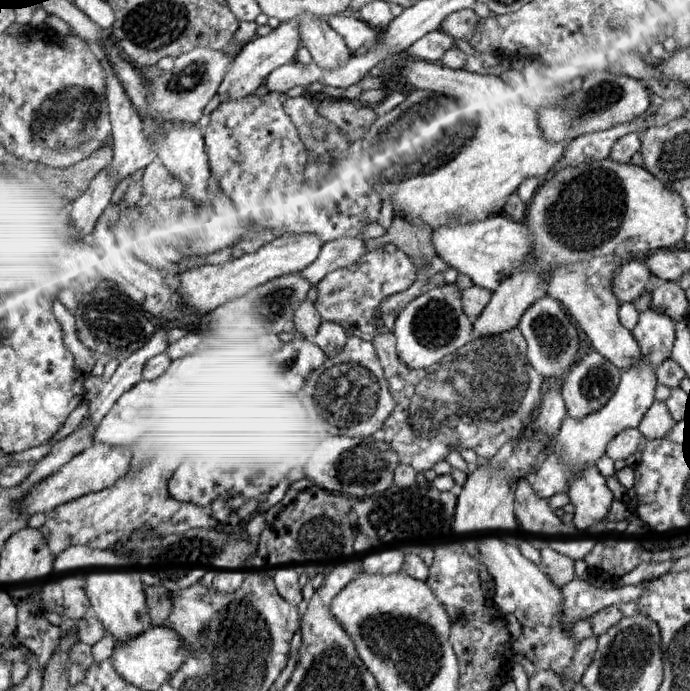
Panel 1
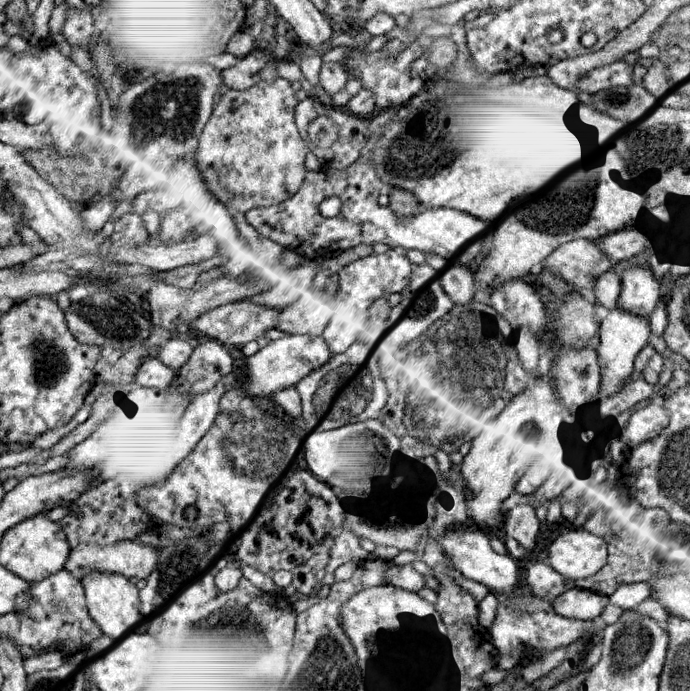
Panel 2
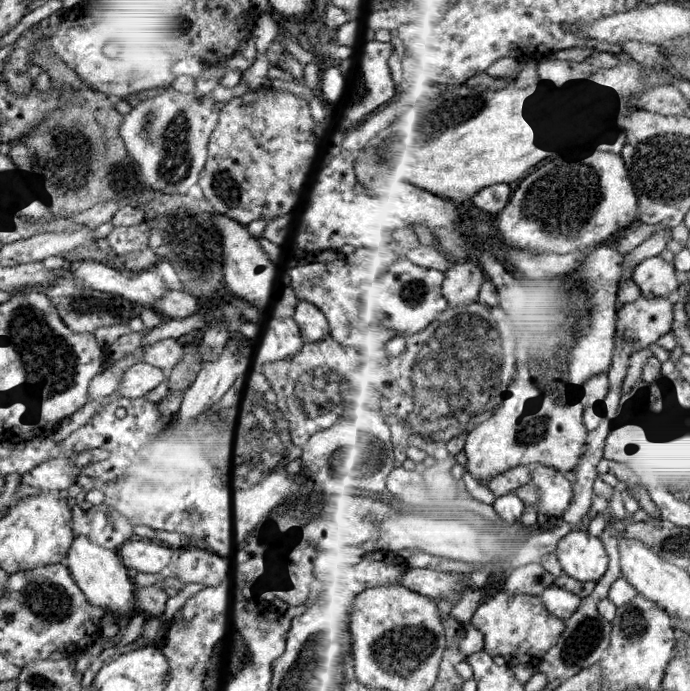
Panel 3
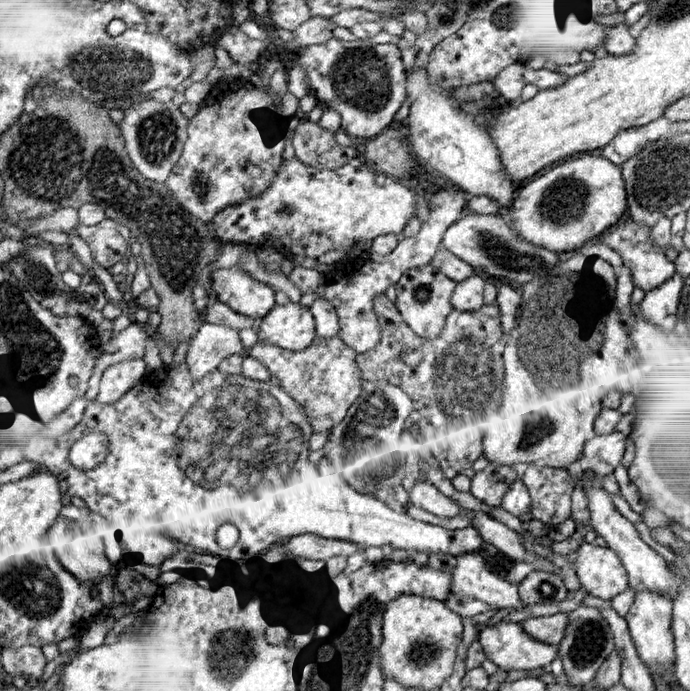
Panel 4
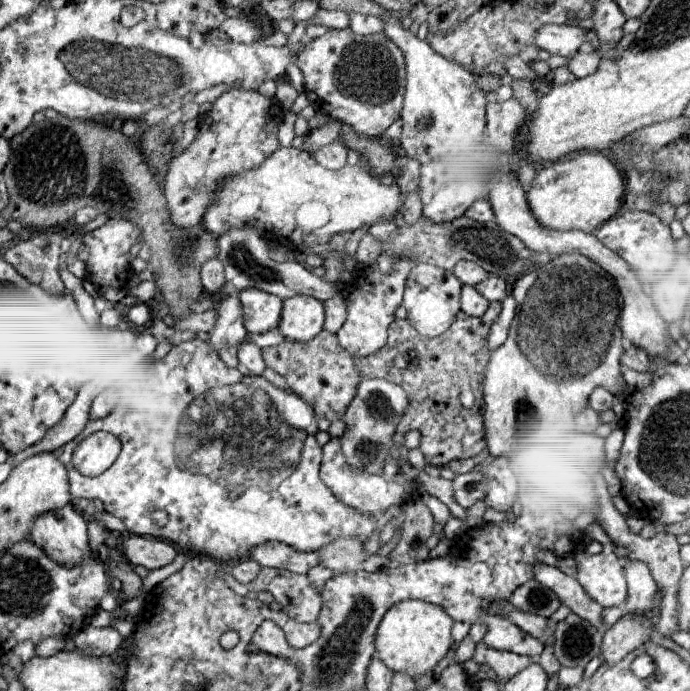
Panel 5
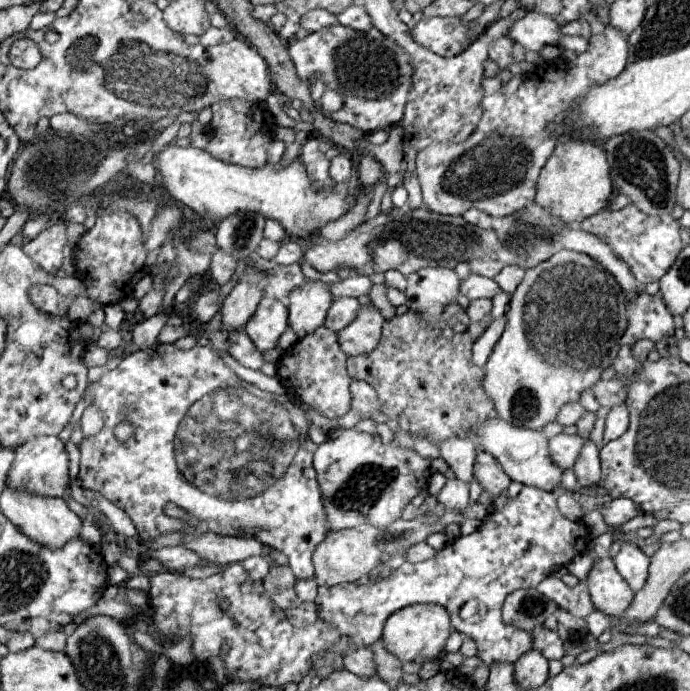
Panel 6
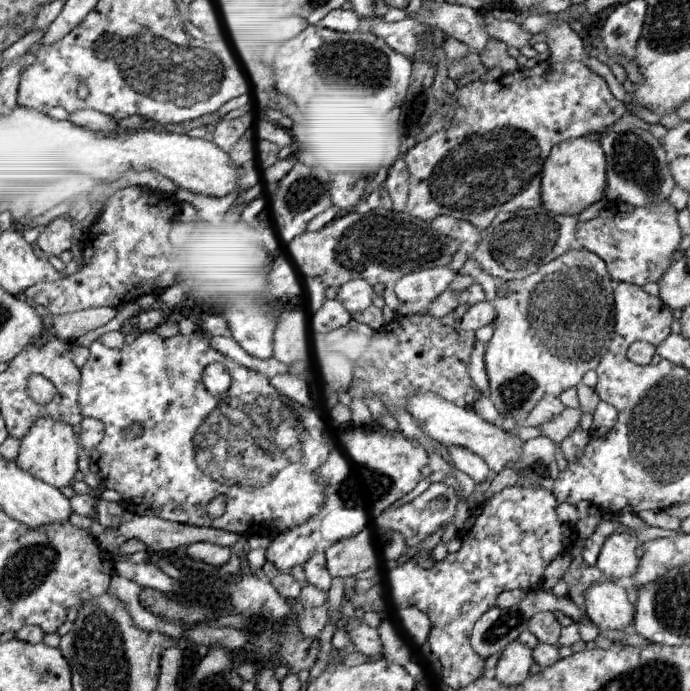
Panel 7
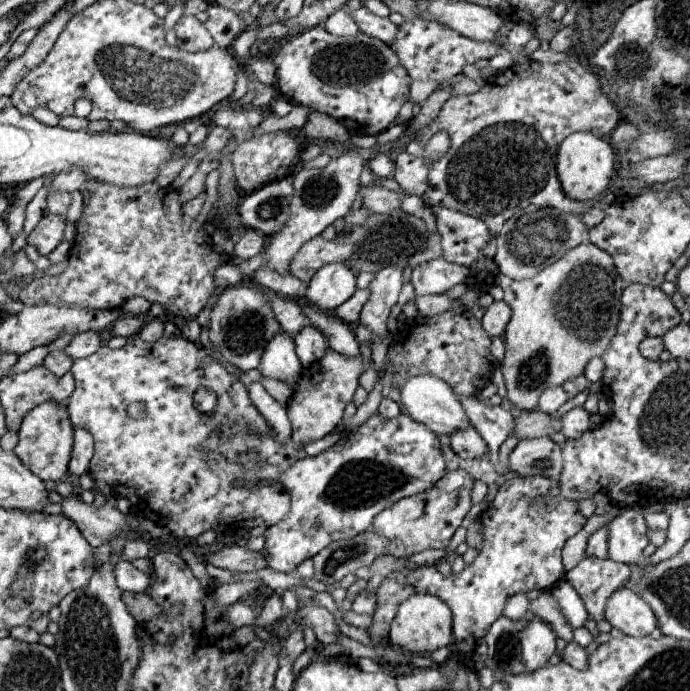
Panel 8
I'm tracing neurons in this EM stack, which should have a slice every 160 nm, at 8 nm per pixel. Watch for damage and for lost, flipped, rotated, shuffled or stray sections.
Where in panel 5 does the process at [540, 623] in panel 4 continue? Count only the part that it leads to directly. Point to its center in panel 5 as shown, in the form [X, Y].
[485, 565]

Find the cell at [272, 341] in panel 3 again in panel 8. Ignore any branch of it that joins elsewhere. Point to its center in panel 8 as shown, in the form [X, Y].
[329, 289]

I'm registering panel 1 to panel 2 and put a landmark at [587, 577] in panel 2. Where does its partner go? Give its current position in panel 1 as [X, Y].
[592, 562]

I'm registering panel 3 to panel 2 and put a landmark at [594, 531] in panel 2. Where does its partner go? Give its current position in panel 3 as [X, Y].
[590, 527]

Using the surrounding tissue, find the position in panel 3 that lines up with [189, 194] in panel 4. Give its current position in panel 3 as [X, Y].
[210, 201]

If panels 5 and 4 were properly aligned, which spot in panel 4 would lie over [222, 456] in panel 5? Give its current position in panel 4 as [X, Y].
[217, 457]

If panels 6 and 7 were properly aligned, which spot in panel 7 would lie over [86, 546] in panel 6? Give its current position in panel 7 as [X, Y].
[93, 544]

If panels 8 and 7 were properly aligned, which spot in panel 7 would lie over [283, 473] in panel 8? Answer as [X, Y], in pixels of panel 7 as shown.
[301, 467]

